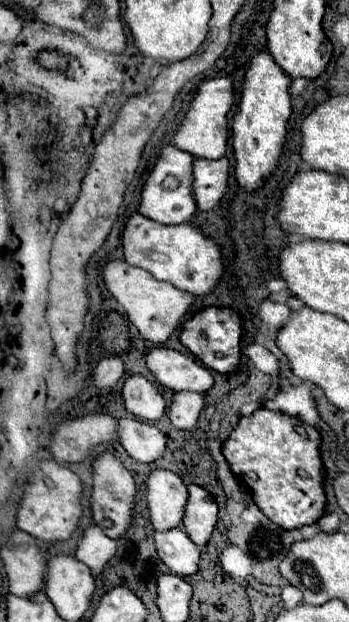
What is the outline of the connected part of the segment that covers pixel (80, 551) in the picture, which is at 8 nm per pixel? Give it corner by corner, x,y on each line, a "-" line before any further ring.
91,525
83,531
83,537
75,549
75,557
85,563
93,571
93,575
99,575
105,563
113,557
115,547
117,545
111,537
107,537
99,527

